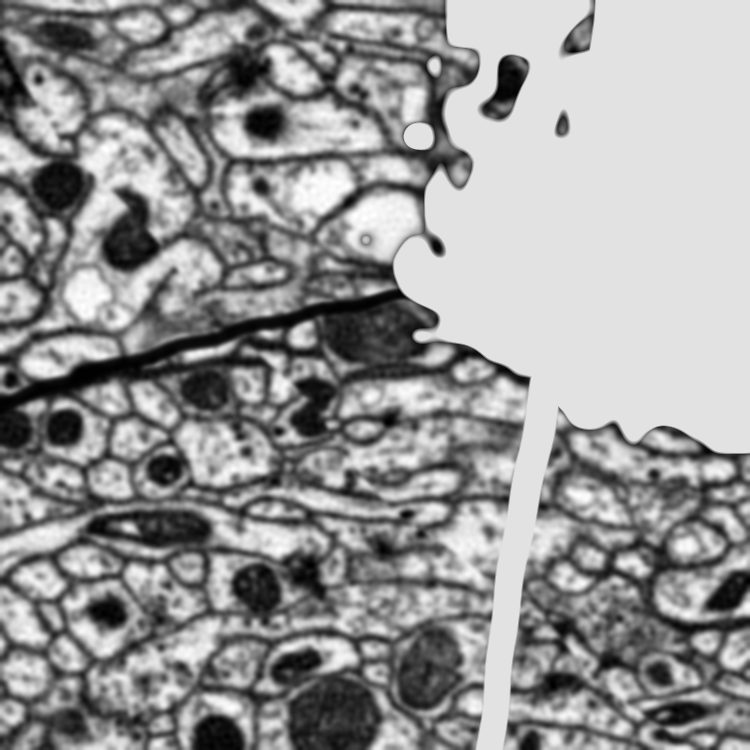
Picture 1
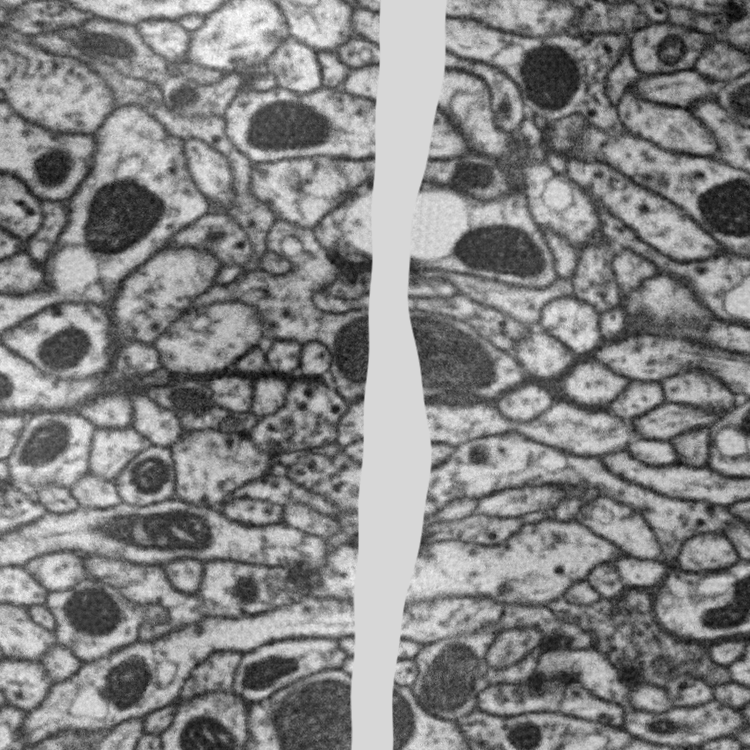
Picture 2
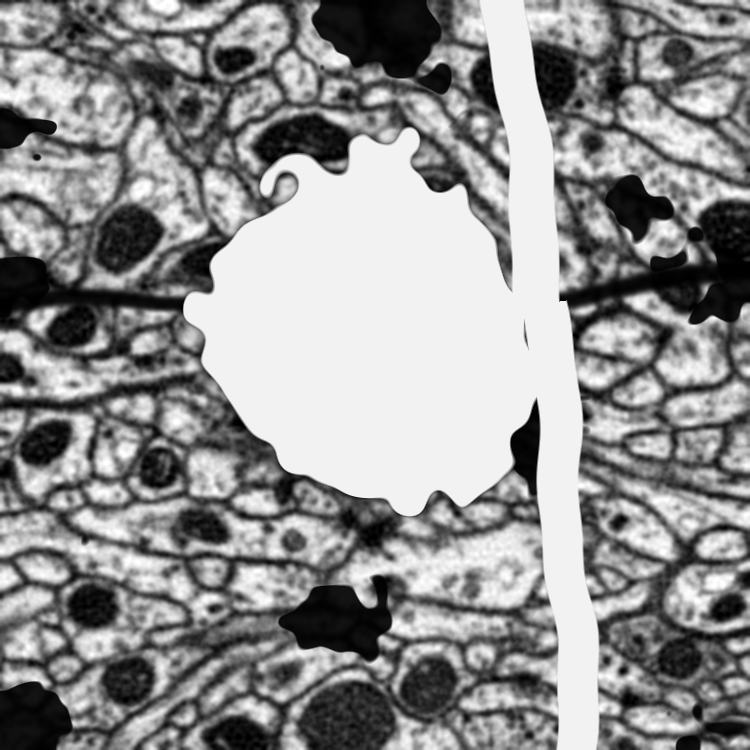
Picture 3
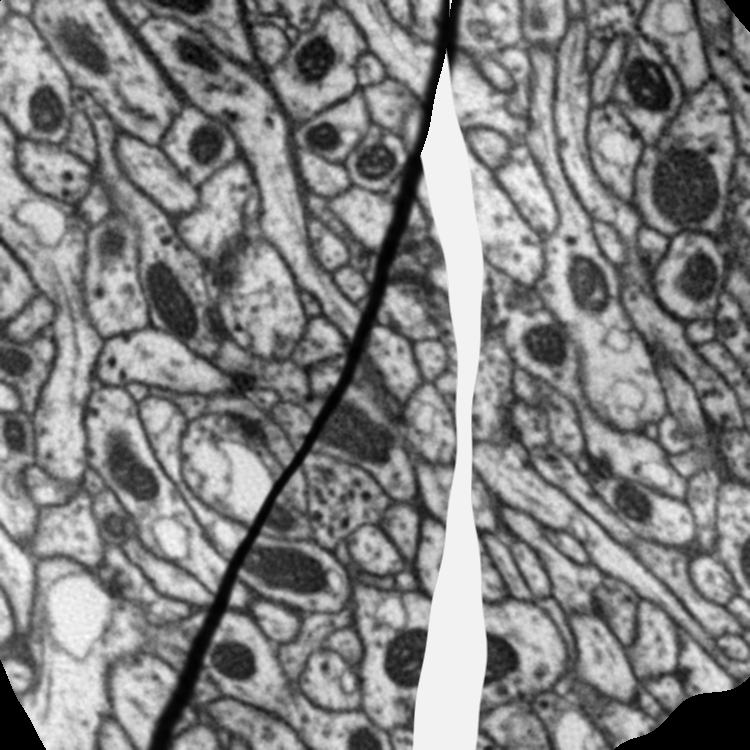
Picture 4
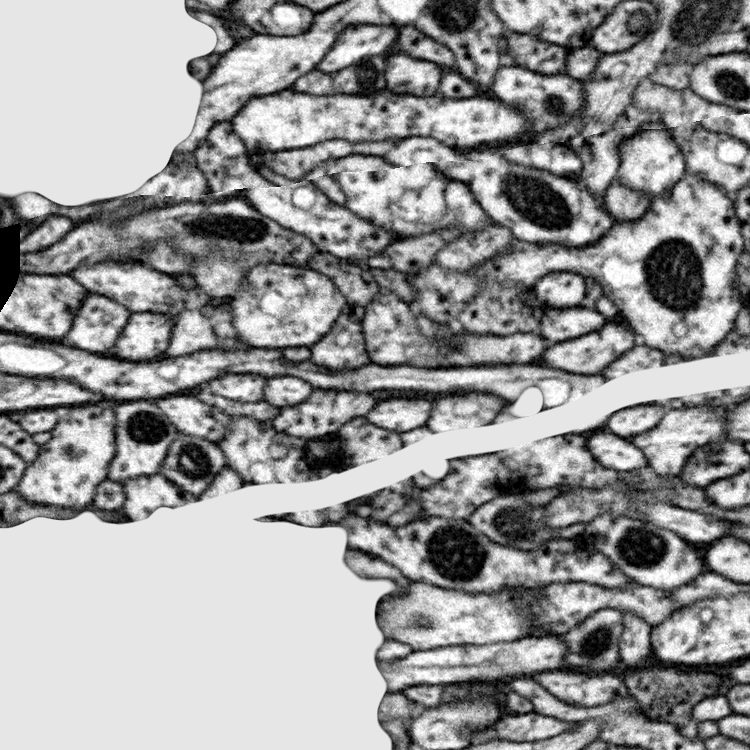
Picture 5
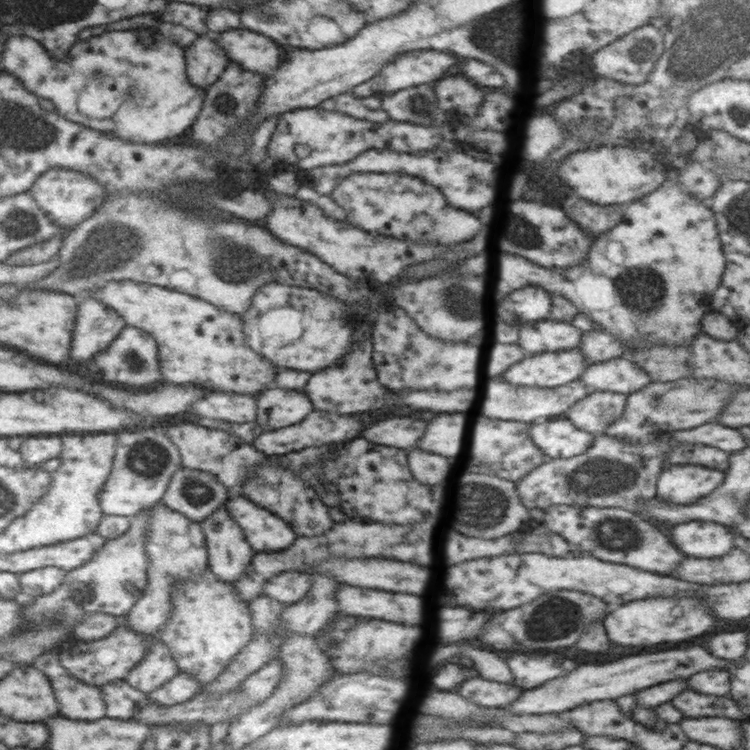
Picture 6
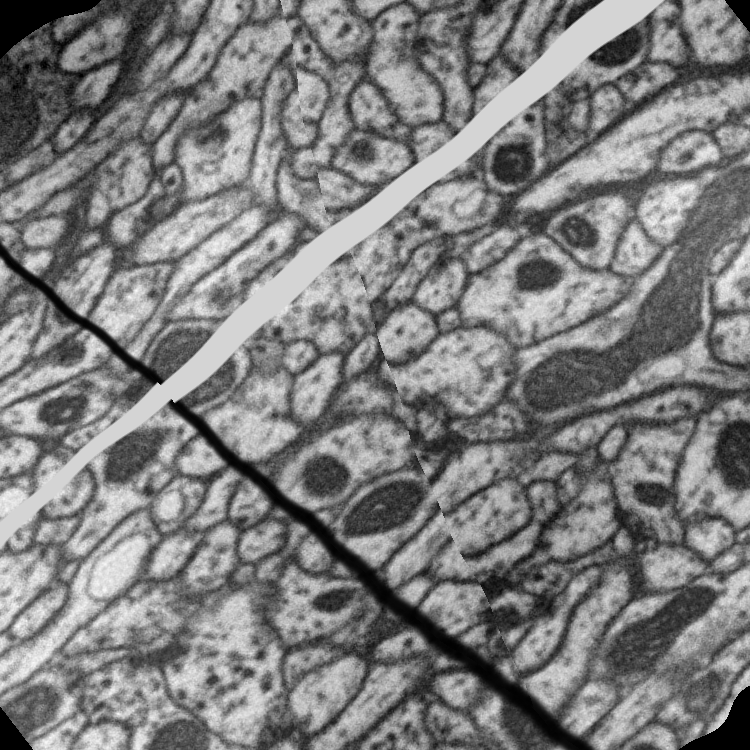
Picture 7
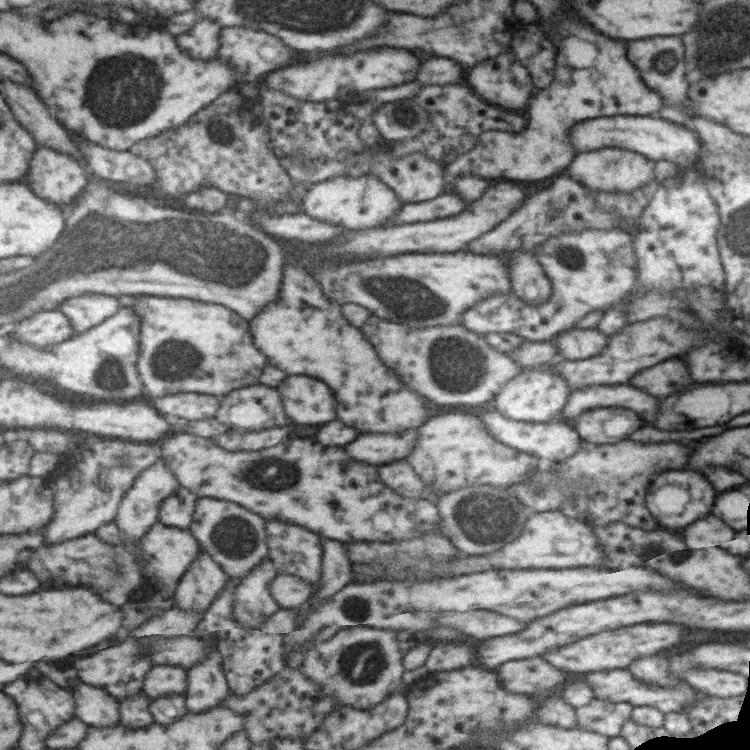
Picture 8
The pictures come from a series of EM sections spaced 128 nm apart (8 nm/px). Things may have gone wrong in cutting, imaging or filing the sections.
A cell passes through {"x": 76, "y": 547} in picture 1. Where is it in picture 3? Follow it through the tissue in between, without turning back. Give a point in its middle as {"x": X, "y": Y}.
{"x": 55, "y": 570}

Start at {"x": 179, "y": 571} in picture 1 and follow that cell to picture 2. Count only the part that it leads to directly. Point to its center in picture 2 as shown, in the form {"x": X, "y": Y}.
{"x": 186, "y": 576}

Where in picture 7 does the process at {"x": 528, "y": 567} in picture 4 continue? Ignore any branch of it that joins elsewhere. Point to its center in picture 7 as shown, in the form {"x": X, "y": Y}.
{"x": 171, "y": 508}

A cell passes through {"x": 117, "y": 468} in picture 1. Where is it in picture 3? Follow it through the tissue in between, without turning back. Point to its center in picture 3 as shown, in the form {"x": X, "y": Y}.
{"x": 108, "y": 493}

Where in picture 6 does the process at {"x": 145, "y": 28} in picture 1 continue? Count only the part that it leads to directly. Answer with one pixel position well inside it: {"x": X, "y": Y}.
{"x": 257, "y": 54}

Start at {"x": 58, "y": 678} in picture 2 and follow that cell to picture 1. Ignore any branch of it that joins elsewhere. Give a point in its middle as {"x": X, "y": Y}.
{"x": 67, "y": 654}

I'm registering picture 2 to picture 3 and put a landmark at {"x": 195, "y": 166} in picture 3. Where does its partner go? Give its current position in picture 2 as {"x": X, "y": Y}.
{"x": 191, "y": 148}

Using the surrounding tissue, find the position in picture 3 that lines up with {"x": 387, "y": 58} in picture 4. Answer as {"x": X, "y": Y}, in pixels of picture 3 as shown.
{"x": 72, "y": 529}

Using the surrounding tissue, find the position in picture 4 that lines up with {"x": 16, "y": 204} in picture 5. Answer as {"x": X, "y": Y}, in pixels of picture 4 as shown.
{"x": 57, "y": 159}

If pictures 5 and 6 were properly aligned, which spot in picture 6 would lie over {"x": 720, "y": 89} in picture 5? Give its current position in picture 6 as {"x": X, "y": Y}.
{"x": 728, "y": 116}

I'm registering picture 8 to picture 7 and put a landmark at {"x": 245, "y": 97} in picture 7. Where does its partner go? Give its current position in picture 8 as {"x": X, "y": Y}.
{"x": 309, "y": 673}

